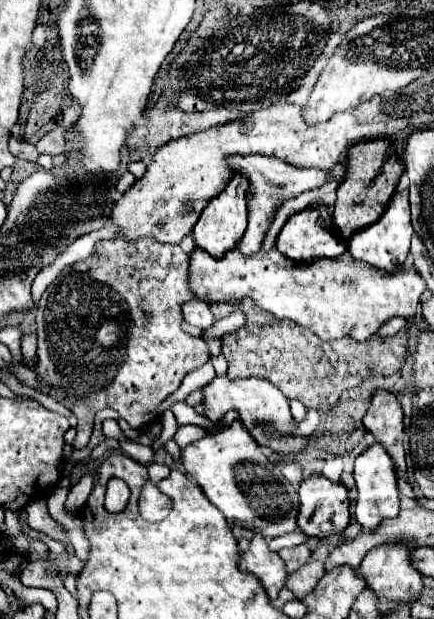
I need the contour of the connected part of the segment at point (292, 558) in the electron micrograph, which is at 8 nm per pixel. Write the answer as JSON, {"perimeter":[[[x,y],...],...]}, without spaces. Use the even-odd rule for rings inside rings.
{"perimeter":[[[298,545],[298,547],[290,547],[290,549],[280,549],[278,555],[286,561],[286,571],[294,573],[298,567],[302,567],[306,563],[306,559],[310,559],[310,547],[308,545]]]}

